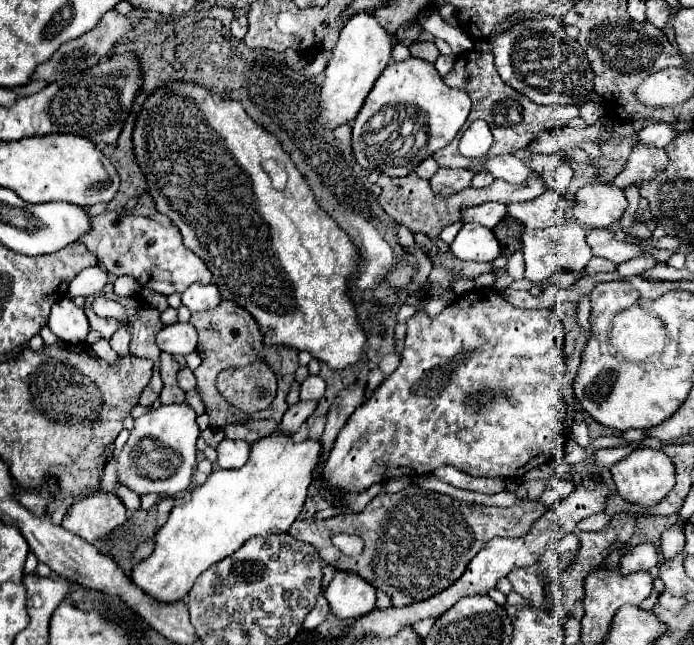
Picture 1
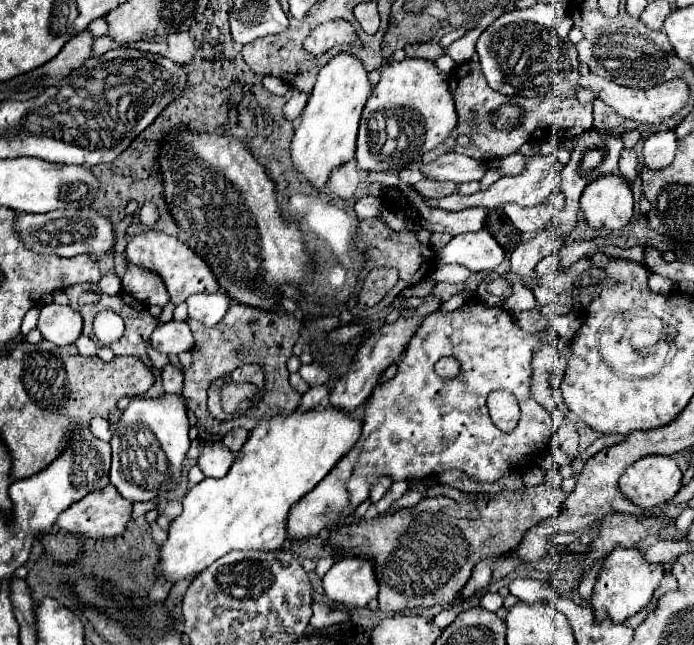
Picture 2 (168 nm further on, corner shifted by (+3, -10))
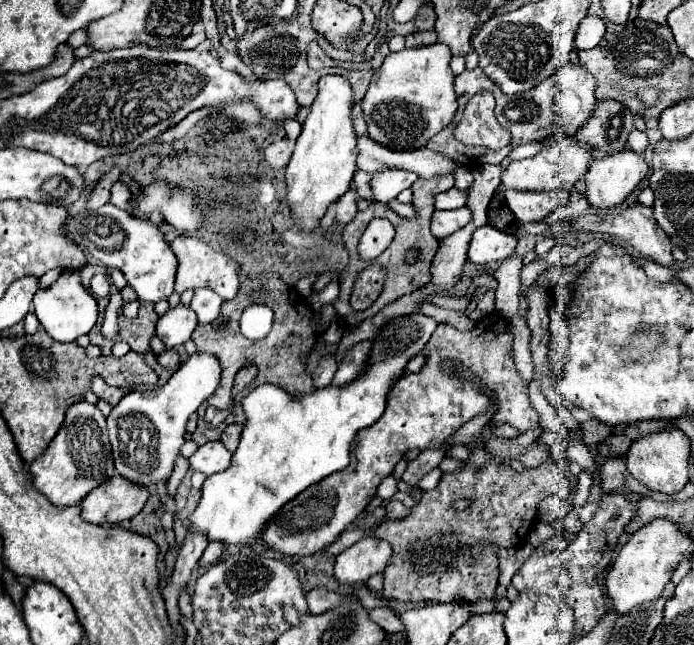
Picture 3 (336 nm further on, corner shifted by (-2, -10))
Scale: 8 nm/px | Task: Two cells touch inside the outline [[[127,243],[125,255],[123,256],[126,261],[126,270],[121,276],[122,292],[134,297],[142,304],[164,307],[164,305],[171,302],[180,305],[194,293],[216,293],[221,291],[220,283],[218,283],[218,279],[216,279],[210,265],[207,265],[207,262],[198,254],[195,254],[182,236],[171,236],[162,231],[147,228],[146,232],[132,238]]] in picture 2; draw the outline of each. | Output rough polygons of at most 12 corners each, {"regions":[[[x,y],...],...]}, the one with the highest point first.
{"regions":[[[156,229],[125,255],[161,276],[170,302],[216,293],[210,265],[182,236]],[[126,261],[123,293],[164,307],[168,289],[158,273]]]}

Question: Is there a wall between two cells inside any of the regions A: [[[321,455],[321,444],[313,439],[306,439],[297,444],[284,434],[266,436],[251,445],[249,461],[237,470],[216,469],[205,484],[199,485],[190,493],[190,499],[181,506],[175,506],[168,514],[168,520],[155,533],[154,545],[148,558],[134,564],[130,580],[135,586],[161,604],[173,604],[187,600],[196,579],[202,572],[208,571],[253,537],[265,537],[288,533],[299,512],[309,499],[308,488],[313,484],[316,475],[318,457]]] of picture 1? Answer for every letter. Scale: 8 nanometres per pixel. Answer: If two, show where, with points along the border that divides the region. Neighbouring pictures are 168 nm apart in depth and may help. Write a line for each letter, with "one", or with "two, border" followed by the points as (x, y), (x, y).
A: one

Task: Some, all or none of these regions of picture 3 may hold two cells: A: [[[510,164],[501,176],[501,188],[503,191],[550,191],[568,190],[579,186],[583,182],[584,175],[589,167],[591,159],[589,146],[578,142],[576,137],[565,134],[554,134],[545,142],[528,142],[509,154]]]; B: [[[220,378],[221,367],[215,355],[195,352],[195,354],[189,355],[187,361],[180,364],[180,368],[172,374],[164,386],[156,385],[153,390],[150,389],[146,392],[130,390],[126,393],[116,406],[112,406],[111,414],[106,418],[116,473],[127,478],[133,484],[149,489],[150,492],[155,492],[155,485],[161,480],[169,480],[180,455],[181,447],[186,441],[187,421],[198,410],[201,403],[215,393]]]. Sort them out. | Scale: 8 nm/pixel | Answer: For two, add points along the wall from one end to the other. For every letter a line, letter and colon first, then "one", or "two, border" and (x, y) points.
A: two, border (545, 142), (545, 146), (531, 157), (511, 161)
B: one

